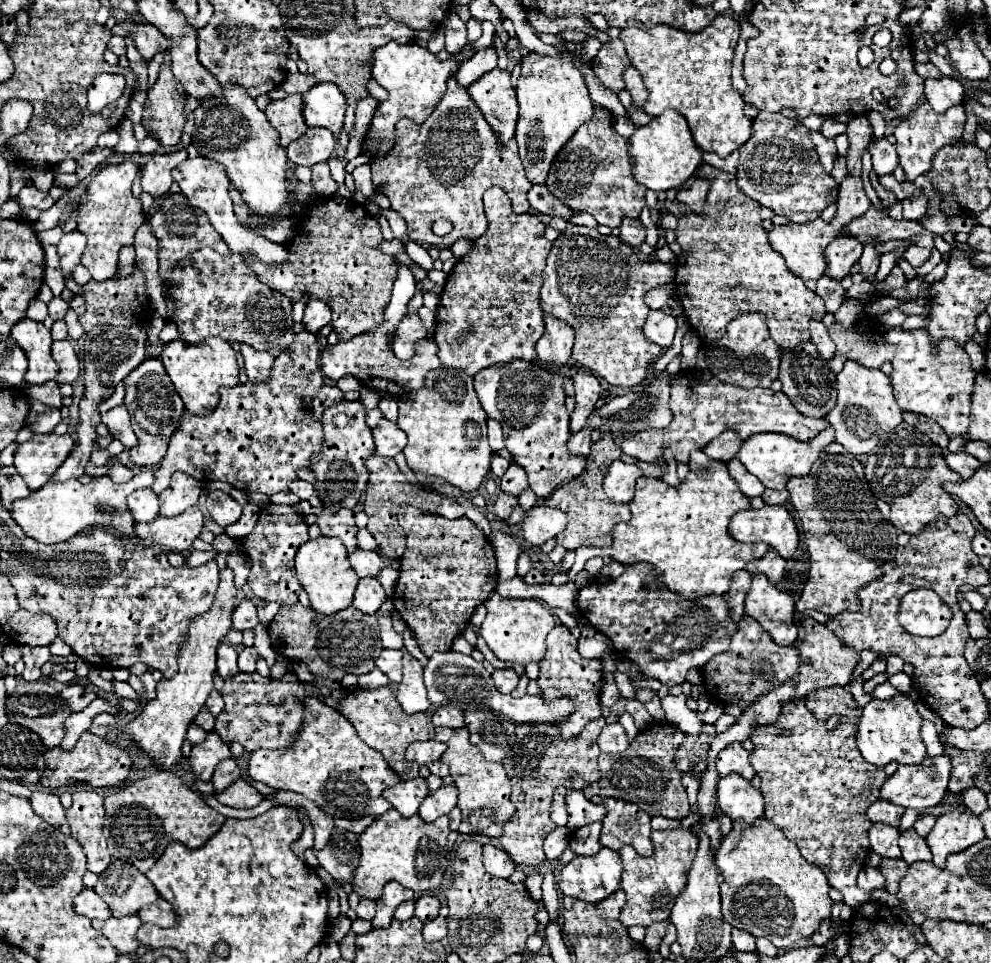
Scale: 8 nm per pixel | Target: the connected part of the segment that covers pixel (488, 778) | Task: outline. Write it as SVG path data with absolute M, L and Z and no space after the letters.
M437 727L433 739L447 743L447 751L441 755L441 761L449 765L453 785L459 791L459 809L463 811L463 821L457 831L463 835L499 837L503 831L503 823L509 821L511 815L515 813L515 805L509 801L511 783L505 775L503 765L487 761L483 753L479 751L479 747L469 743L467 727L461 727L461 729Z

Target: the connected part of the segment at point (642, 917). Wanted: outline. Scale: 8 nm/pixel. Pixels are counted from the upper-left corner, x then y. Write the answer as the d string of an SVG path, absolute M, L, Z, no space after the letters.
M669 829L669 831L653 831L651 841L655 845L655 851L651 857L641 857L633 851L633 847L625 845L621 853L623 861L623 877L621 877L621 889L625 891L627 903L621 911L619 921L623 927L631 925L651 925L659 921L667 921L671 907L681 893L681 887L685 887L685 871L689 869L689 863L693 861L693 855L697 851L697 837L689 829Z

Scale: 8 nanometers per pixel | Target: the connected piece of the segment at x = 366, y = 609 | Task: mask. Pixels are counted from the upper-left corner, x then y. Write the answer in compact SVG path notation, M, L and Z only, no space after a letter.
M365 577L365 579L359 579L359 585L355 589L353 607L363 613L375 613L387 599L389 595L385 593L385 589L379 585L377 579Z

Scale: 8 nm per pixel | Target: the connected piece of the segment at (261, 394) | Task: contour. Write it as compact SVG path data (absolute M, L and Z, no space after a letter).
M301 331L295 335L295 341L285 351L281 351L279 357L275 357L269 383L253 385L247 381L245 385L239 383L237 387L229 389L221 387L219 407L211 415L195 417L185 413L185 419L181 419L181 427L175 431L169 449L156 471L151 489L160 495L169 486L172 474L181 471L199 481L225 481L241 491L259 491L265 495L289 491L287 485L297 479L297 469L309 467L311 455L321 449L321 423L311 413L313 395L317 395L321 385L323 375L319 369L317 337L313 333Z

